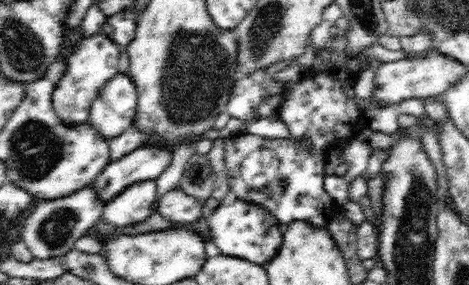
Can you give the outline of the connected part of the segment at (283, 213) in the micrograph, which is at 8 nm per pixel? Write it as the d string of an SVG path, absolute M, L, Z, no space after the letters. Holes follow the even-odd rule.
M309 69L296 82L285 82L281 87L280 105L277 110L281 119L289 126L290 139L268 139L252 136L230 137L225 139L223 151L224 162L229 176L239 177L241 163L253 149L268 149L275 152L274 157L281 163L281 177L287 185L281 191L273 187L250 187L239 193L239 187L231 187L237 199L253 202L269 211L280 223L287 227L290 223L303 221L317 228L325 228L329 222L337 217L338 203L324 188L325 163L328 159L330 146L340 138L354 138L360 127L364 126L363 110L355 100L344 95L344 87L353 87L356 80L349 76L342 84L329 75L327 71L313 71ZM301 139L309 139L311 147L305 149Z

